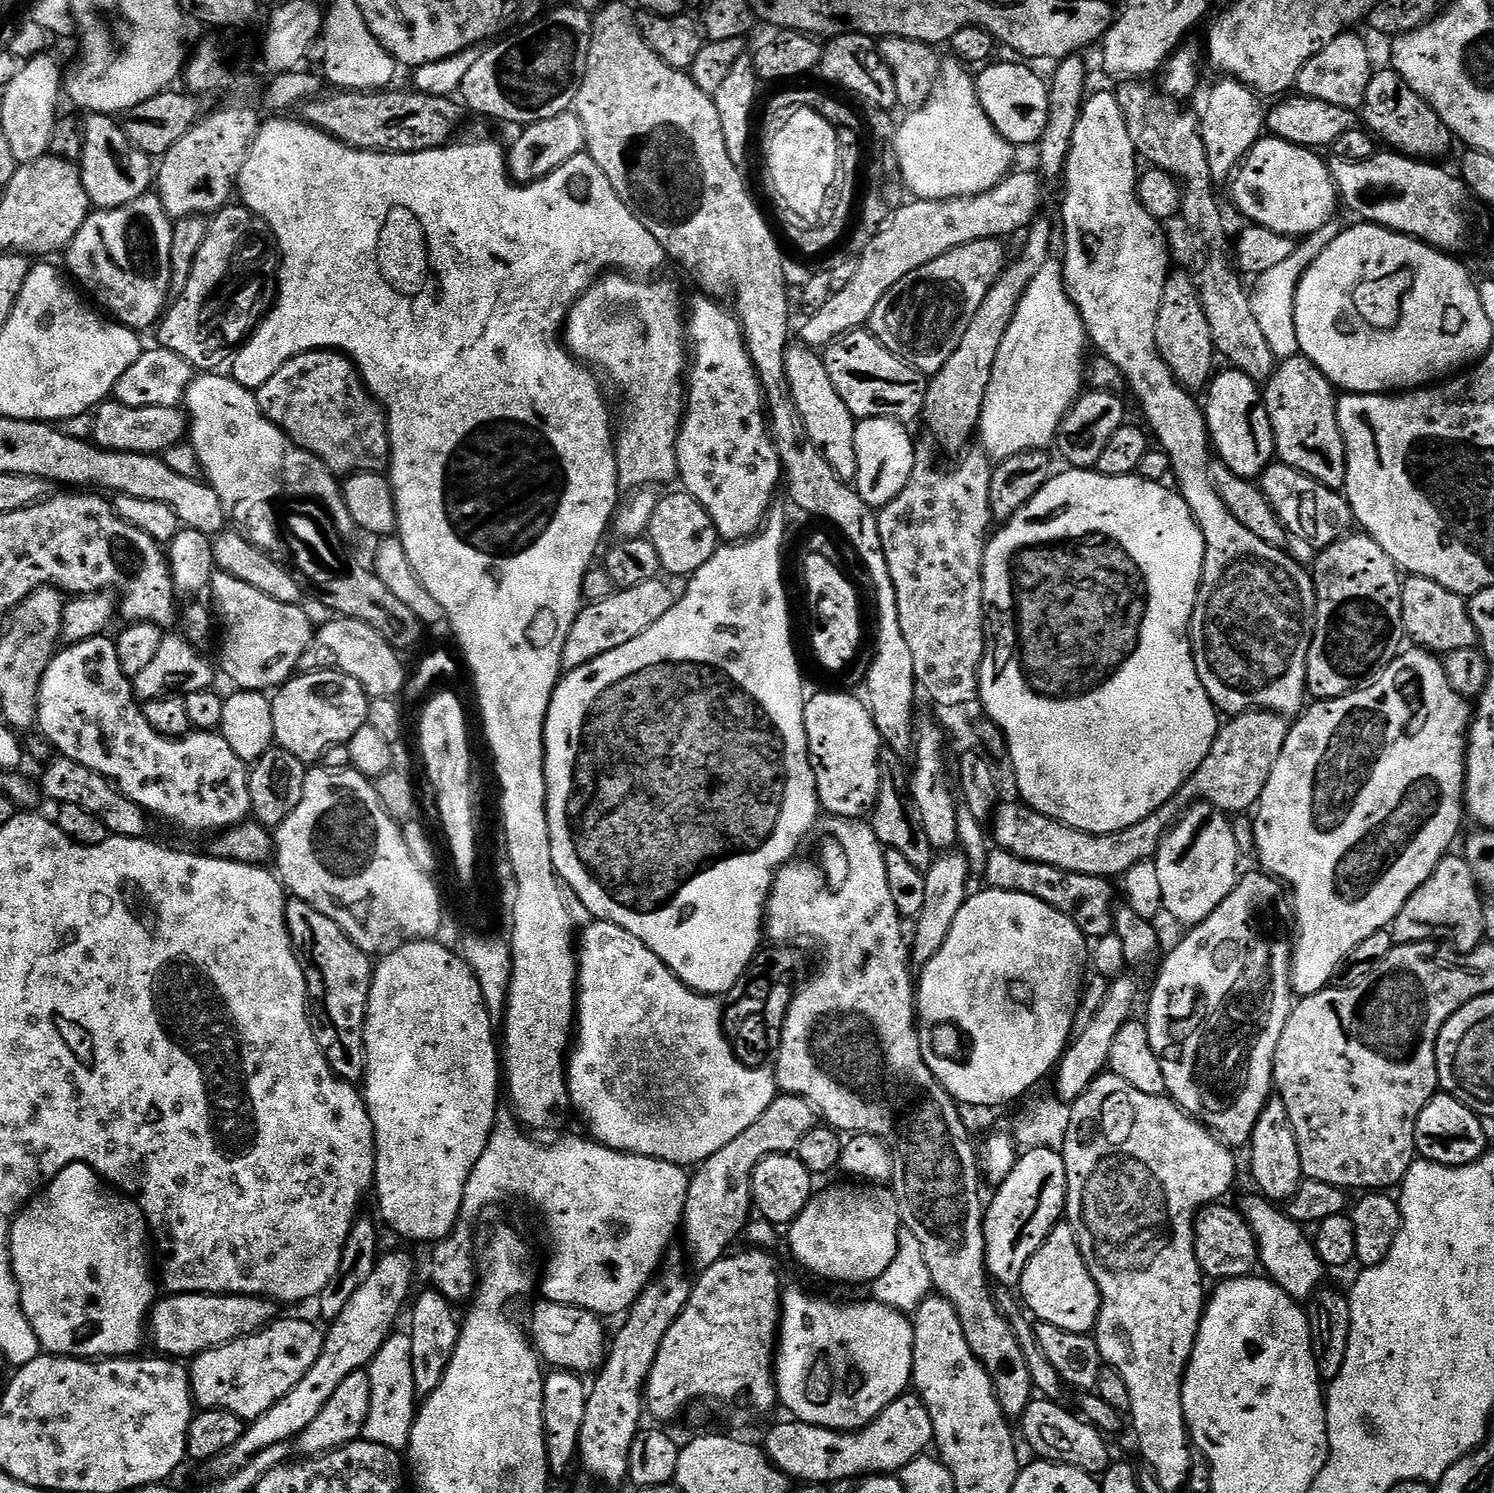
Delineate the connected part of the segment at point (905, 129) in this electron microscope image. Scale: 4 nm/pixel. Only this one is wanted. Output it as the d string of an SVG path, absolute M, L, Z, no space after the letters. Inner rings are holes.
M945 67L934 93L923 108L909 111L904 116L904 125L898 128L902 178L907 191L917 200L977 196L999 184L1014 168L1013 144L994 130L980 105L975 79L960 68Z

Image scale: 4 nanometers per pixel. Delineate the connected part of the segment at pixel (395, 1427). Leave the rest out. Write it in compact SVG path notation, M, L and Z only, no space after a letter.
M393 1334L378 1350L367 1369L372 1393L370 1410L364 1423L363 1439L403 1453L410 1442L412 1427L418 1411L418 1397L414 1390L414 1366L410 1362L410 1338L407 1334Z

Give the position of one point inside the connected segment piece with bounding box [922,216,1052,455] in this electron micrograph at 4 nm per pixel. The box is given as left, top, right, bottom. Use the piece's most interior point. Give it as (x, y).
(955, 395)

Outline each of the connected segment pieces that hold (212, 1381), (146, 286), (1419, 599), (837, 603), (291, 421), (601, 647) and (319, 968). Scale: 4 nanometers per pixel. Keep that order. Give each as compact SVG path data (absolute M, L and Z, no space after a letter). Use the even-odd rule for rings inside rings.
M283 1320L275 1322L255 1332L252 1336L245 1336L242 1340L235 1340L229 1344L223 1344L220 1348L212 1348L195 1357L190 1364L190 1375L192 1378L192 1399L201 1409L221 1408L227 1412L233 1412L242 1417L245 1422L257 1420L270 1406L274 1406L318 1362L320 1351L324 1345L324 1336L308 1320Z
M155 194L134 198L134 202L126 206L93 211L67 246L67 275L85 293L88 291L117 324L125 324L133 332L144 334L159 320L161 323L170 304L173 223Z
M1408 576L1402 584L1402 622L1404 635L1413 645L1433 654L1477 647L1478 637L1465 597L1438 586L1430 578Z
M811 554L804 558L804 588L812 611L812 652L822 667L836 672L846 667L860 648L860 600L835 559Z
M320 348L316 352L303 352L294 358L290 358L278 370L278 374L274 374L274 378L270 378L270 382L266 382L261 388L255 389L256 405L260 407L262 413L269 422L274 426L278 426L287 434L293 442L302 450L306 450L311 456L316 456L327 466L328 471L340 478L347 478L353 472L378 472L383 473L389 467L390 457L392 455L392 447L388 441L388 417L380 404L376 401L376 397L369 392L368 387L364 385L364 379L360 377L360 371L355 364L348 359L342 352L333 352L326 348Z
M660 578L647 580L633 588L613 591L597 604L585 603L574 618L574 626L570 626L570 634L566 634L566 646L562 646L563 667L580 668L610 650L618 650L618 646L626 646L626 642L634 642L638 634L650 630L674 603L674 595L662 581Z
M289 899L284 905L284 917L288 933L292 939L292 948L304 971L308 983L311 1003L320 1013L314 1016L316 1041L335 1074L337 1080L347 1084L359 1085L364 1079L366 1066L366 1046L364 1045L364 1027L368 1017L370 986L374 964L366 953L348 937L334 922L326 918L310 902Z

